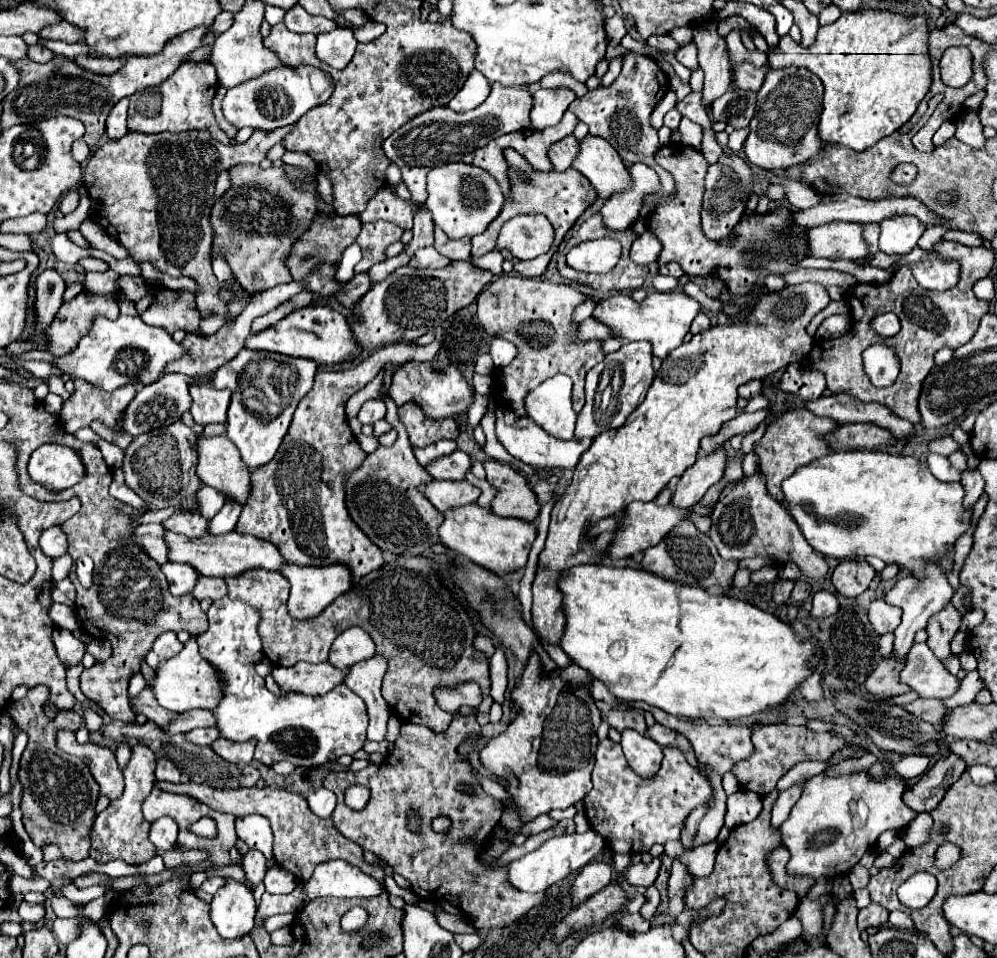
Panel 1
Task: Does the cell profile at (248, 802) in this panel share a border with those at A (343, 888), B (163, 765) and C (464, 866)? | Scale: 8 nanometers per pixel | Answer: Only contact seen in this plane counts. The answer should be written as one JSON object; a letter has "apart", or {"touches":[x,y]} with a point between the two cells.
{"A":{"touches":[346,862]},"B":{"touches":[168,781]},"C":{"touches":[346,836]}}

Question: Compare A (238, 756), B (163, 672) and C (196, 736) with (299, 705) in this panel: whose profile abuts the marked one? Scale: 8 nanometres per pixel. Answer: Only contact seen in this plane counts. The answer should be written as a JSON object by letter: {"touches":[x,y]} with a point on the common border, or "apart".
{"A":{"touches":[243,741]},"B":{"touches":[211,669]},"C":{"touches":[218,731]}}

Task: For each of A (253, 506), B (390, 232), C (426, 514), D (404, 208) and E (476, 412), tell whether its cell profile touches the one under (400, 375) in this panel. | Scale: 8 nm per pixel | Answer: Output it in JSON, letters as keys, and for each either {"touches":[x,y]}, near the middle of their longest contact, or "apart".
{"A":{"touches":[415,361]},"B":"apart","C":{"touches":[392,399]},"D":"apart","E":{"touches":[471,404]}}

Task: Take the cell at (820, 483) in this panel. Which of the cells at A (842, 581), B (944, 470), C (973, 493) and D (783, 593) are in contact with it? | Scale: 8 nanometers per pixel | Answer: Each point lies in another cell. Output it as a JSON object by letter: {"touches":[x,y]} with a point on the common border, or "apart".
{"A":{"touches":[852,559]},"B":{"touches":[938,478]},"C":{"touches":[962,497]},"D":"apart"}

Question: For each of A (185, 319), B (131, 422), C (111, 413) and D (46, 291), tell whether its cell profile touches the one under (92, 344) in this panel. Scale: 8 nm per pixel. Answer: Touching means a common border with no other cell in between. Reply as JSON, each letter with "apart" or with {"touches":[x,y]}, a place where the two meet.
{"A":{"touches":[155,326]},"B":{"touches":[151,382]},"C":{"touches":[102,389]},"D":{"touches":[40,350]}}

